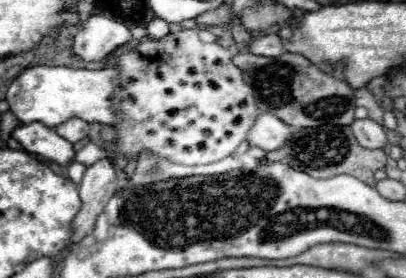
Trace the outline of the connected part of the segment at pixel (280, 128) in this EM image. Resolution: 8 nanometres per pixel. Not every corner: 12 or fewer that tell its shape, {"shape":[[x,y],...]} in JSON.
{"shape":[[271,113],[257,117],[247,141],[253,147],[273,151],[291,135]]}

